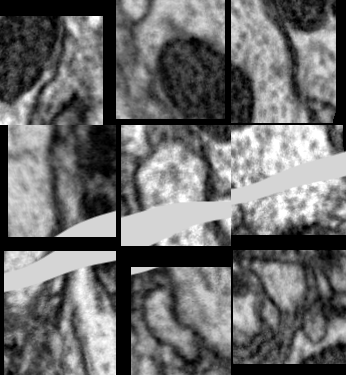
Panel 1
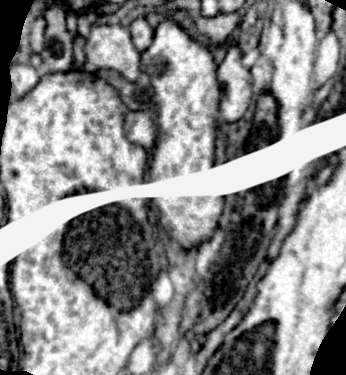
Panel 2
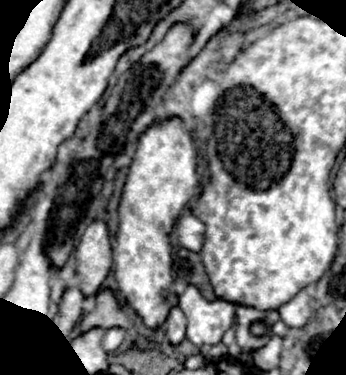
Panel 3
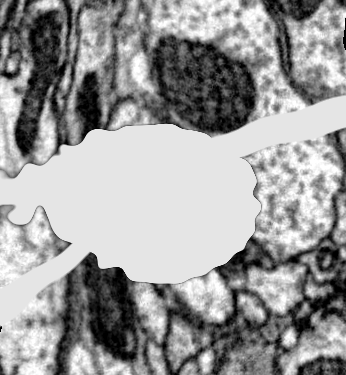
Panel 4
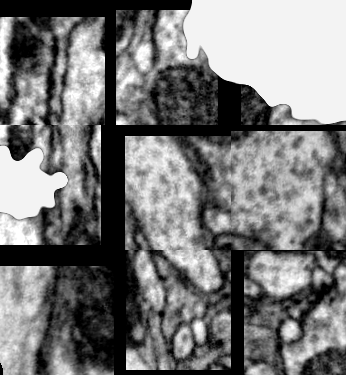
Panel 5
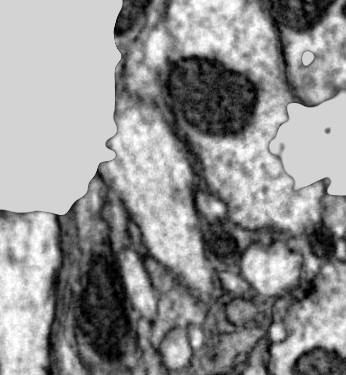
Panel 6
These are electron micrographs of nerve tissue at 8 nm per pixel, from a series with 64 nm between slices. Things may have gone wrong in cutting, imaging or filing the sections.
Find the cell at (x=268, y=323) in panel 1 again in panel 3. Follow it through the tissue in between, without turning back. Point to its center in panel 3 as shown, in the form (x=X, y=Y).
(x=175, y=324)

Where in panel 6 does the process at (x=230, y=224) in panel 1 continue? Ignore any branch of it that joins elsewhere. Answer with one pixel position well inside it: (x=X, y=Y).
(x=209, y=205)

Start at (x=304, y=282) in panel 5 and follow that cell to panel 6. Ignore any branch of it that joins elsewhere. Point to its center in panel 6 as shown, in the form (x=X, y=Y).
(x=268, y=268)

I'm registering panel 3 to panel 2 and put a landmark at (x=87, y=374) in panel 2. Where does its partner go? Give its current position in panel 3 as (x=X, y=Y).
(x=303, y=35)

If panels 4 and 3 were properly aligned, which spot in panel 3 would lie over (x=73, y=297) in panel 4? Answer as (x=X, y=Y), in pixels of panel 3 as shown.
(x=31, y=207)

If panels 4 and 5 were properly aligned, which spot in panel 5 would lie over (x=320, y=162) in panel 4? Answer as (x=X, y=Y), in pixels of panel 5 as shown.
(x=314, y=143)

